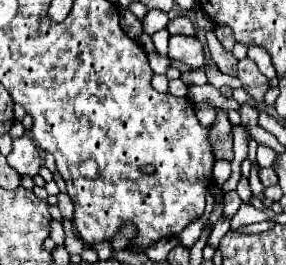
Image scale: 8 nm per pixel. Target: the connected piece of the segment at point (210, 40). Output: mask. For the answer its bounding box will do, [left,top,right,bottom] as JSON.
[207,30,237,76]

